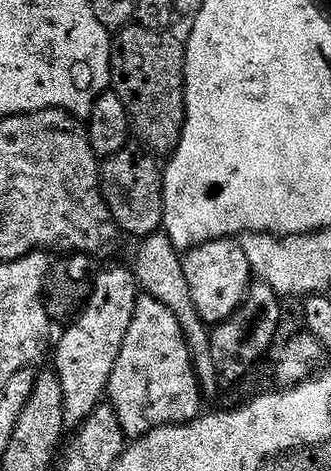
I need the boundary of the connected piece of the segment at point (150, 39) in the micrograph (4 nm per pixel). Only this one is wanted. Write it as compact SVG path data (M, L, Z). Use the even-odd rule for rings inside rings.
M129 23L119 30L118 33L118 56L114 61L114 89L115 92L120 94L120 98L128 108L128 117L134 123L134 133L138 138L141 137L143 144L147 146L151 152L157 155L171 155L176 152L177 147L180 145L180 140L184 134L184 121L188 118L188 104L186 103L186 95L184 94L184 62L186 60L186 49L176 37L171 37L168 33L159 33L156 29L147 29L144 25L136 25L137 23Z

